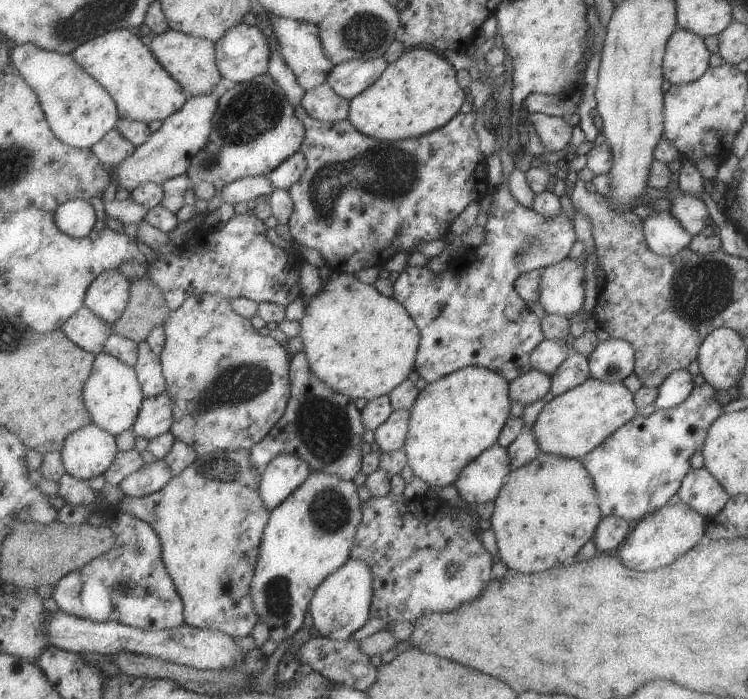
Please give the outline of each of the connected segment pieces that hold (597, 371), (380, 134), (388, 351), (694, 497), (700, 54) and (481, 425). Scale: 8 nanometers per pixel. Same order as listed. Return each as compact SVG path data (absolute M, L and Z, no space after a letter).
M615 337L597 343L586 357L589 377L604 383L621 382L635 366L633 347L626 340Z
M413 47L406 49L363 93L348 102L347 120L366 137L378 141L417 138L441 128L457 113L465 94L455 81L456 70L439 54Z
M325 271L326 279L321 290L308 302L300 321L304 351L313 372L339 394L373 400L388 395L414 370L419 333L407 311L393 297L385 297L373 286L361 283L353 274Z
M705 467L689 469L676 493L683 504L706 518L715 516L730 497Z
M677 27L668 38L662 56L662 77L670 85L684 85L697 80L709 67L707 50L703 39L692 32Z
M466 366L427 383L408 410L410 415L403 451L413 476L417 476L435 490L448 484L453 485L460 470L467 463L473 461L486 448L496 444L499 431L510 416L510 400L508 381L500 374L483 367Z

